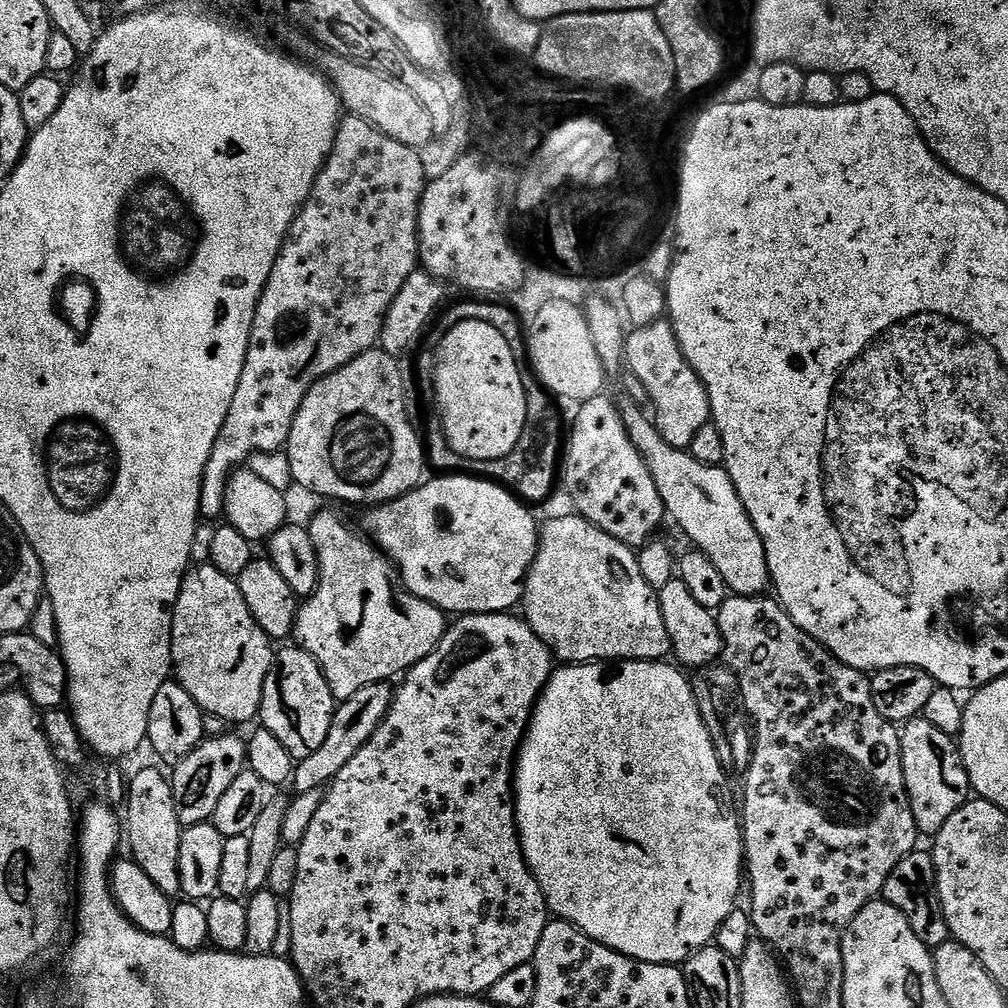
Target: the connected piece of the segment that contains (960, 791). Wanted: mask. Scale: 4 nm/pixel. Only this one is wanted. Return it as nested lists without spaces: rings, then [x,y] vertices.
[[[917,718],[903,725],[900,738],[902,770],[908,791],[908,801],[916,819],[916,827],[928,838],[935,837],[948,819],[964,807],[973,795],[972,783],[960,757],[957,741],[942,734],[929,720]]]

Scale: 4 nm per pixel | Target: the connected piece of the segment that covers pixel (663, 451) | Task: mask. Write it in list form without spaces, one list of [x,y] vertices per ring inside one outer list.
[[[625,399],[619,405],[619,410],[628,436],[646,462],[646,466],[654,478],[654,486],[658,486],[658,494],[664,503],[665,513],[671,519],[673,516],[680,523],[681,530],[696,543],[693,545],[698,551],[706,554],[710,558],[710,562],[714,562],[714,566],[718,566],[718,574],[722,574],[722,578],[726,578],[729,593],[738,596],[761,595],[765,591],[763,588],[767,589],[770,584],[766,550],[762,546],[762,538],[758,534],[758,530],[754,530],[754,526],[742,506],[742,498],[738,498],[738,490],[734,490],[734,482],[727,472],[723,467],[715,468],[698,462],[692,456],[691,451],[670,447],[666,438],[662,438],[662,434],[656,429],[655,423],[634,402]]]

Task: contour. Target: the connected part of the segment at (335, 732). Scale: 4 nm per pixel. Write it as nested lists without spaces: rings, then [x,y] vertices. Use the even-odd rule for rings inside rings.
[[[385,682],[362,686],[362,690],[358,690],[358,694],[354,694],[354,698],[343,701],[337,707],[334,718],[330,722],[330,734],[326,734],[326,742],[322,742],[322,746],[318,746],[318,750],[314,750],[314,754],[310,754],[310,758],[299,761],[295,765],[290,781],[291,787],[296,787],[295,791],[301,793],[315,788],[323,789],[331,782],[342,770],[342,766],[346,766],[346,762],[350,762],[350,758],[354,758],[354,754],[358,754],[358,750],[362,746],[366,746],[366,742],[370,742],[374,730],[378,730],[378,726],[382,726],[392,705],[393,695],[393,685]]]

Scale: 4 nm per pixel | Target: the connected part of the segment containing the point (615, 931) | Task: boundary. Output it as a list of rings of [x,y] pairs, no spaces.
[[[622,660],[557,667],[547,686],[540,692],[528,731],[524,733],[524,743],[516,757],[514,799],[516,832],[520,835],[524,861],[538,882],[549,913],[557,920],[574,925],[591,940],[597,940],[605,950],[612,951],[613,948],[629,956],[629,961],[680,966],[699,948],[709,947],[715,941],[722,922],[726,922],[726,918],[738,907],[739,900],[736,899],[740,896],[740,880],[742,884],[746,876],[746,861],[742,820],[730,799],[729,777],[719,764],[714,743],[698,712],[691,679],[687,675],[684,677],[685,673],[675,663],[668,663]]]

